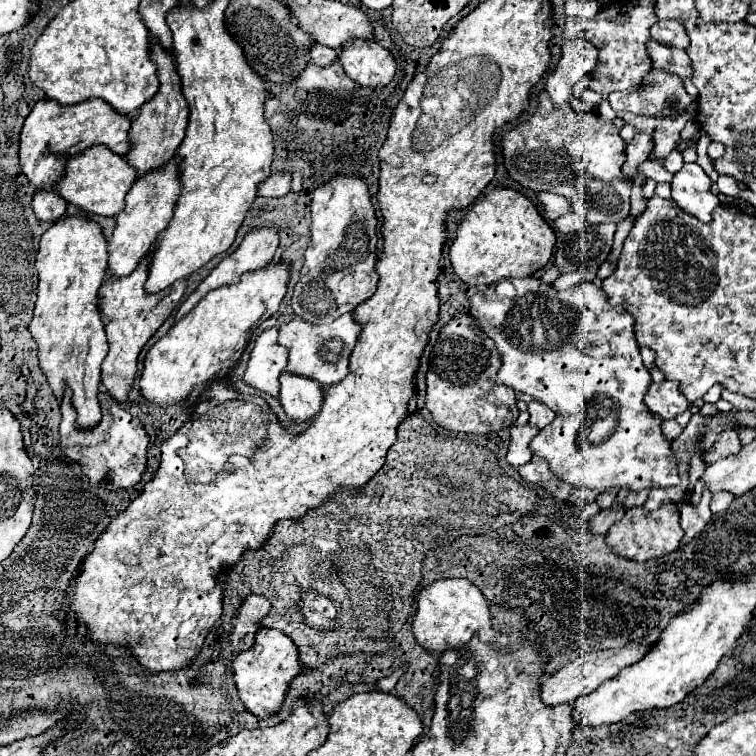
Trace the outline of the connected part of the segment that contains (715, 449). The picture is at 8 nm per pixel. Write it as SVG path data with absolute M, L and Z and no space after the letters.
M722 431L722 435L718 435L716 443L712 445L712 449L708 451L704 459L706 465L712 465L716 463L720 457L728 457L728 455L736 455L738 451L742 449L740 445L740 439L738 439L738 433L736 431Z

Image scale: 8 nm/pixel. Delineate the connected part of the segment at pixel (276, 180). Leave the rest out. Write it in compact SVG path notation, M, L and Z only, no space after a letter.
M274 173L262 183L262 187L258 189L258 195L262 195L262 197L288 195L290 193L290 181L292 181L292 173Z

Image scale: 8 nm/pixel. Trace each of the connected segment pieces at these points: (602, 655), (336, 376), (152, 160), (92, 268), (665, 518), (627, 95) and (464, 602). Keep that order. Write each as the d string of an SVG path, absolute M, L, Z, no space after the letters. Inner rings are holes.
M640 647L640 649L606 649L606 651L592 651L592 653L582 655L580 659L564 665L558 673L554 673L542 681L540 695L542 695L544 705L548 705L548 707L554 707L560 703L574 705L578 697L596 691L604 681L614 679L624 667L638 663L646 655L646 651L648 649L644 649L644 647Z
M346 313L328 325L314 325L302 321L300 317L294 317L290 323L280 327L280 337L278 337L278 343L290 349L286 371L316 379L324 387L338 383L348 371L348 357L358 343L360 331L362 327L360 323L354 321L352 313Z
M150 39L152 45L152 57L154 63L158 65L158 79L160 79L160 89L154 95L154 99L150 99L148 103L144 103L144 107L140 107L140 115L132 121L130 133L128 133L128 141L130 141L130 151L126 155L126 161L138 171L138 175L142 177L150 167L158 167L158 163L166 163L166 159L170 159L170 155L176 153L178 145L184 139L186 133L186 123L188 123L188 103L182 95L182 87L180 87L180 75L176 71L174 65L174 57L164 51L156 39Z
M66 215L52 223L40 239L36 269L40 283L30 331L38 343L40 367L60 399L64 385L72 389L78 425L90 429L102 417L96 395L100 365L108 353L106 329L98 311L98 289L108 271L108 249L102 227L86 215Z
M670 503L666 507L660 507L658 511L646 511L644 507L628 509L626 515L622 517L622 521L618 521L618 523L614 523L614 527L610 527L604 541L608 547L614 549L614 553L618 557L630 559L634 563L648 563L648 561L656 561L656 559L676 551L682 535L684 535L684 531L678 523L678 505Z
M652 69L650 75L646 75L646 79L642 81L642 87L638 87L638 91L610 93L608 101L616 113L628 111L636 115L676 117L686 113L692 97L686 93L682 81L676 75Z
M442 579L434 581L432 585L424 587L418 593L418 609L414 613L412 631L418 641L418 645L426 651L444 653L446 649L460 651L468 645L468 641L478 633L480 641L492 643L498 649L508 649L510 635L500 633L492 627L492 615L490 605L484 597L484 593L472 585L468 579ZM494 637L494 641L492 641Z

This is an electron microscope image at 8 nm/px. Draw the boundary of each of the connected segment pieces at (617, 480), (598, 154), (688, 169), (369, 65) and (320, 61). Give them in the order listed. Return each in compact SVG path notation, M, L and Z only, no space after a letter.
M534 277L508 279L508 281L516 289L514 297L498 297L494 293L494 287L488 287L486 291L480 291L470 299L470 315L474 315L480 329L494 339L496 349L500 351L502 367L498 371L496 383L506 385L506 387L510 387L514 391L522 391L526 395L532 395L536 401L548 405L556 413L554 423L540 429L540 433L530 441L530 449L532 449L534 457L544 459L550 465L550 471L558 479L562 479L564 483L568 483L572 487L578 487L578 489L592 489L592 491L598 491L598 493L604 493L604 491L610 491L610 489L644 491L644 489L654 489L654 487L678 485L680 477L678 477L678 463L676 463L676 453L672 449L672 441L668 441L666 435L662 433L662 417L654 415L644 403L644 395L650 389L652 377L650 377L648 369L642 363L640 347L638 347L638 343L634 339L634 317L626 309L610 305L608 299L606 299L606 293L600 287L596 287L594 283L588 283L588 281L582 281L580 285L576 285L572 289L566 289L566 291L556 291L552 285L544 285L540 279L534 279Z
M546 91L540 93L540 105L538 111L518 127L502 133L502 153L506 159L506 169L514 181L518 181L522 187L534 189L540 192L558 193L572 199L572 207L582 211L582 205L586 207L588 223L614 223L626 219L630 209L630 181L622 177L622 159L624 155L624 141L618 135L614 123L604 121L598 113L576 113L572 107L566 111L554 111L554 105L550 103L550 97Z
M684 163L684 167L674 173L672 199L676 205L694 215L702 223L712 221L712 211L718 207L718 197L710 191L710 177L698 163Z
M374 39L370 43L350 43L350 47L342 47L340 63L346 75L362 87L386 87L396 75L392 53Z
M314 42L310 47L310 51L312 51L312 63L318 65L318 67L328 67L334 61L338 61L338 51L330 49L326 45Z

